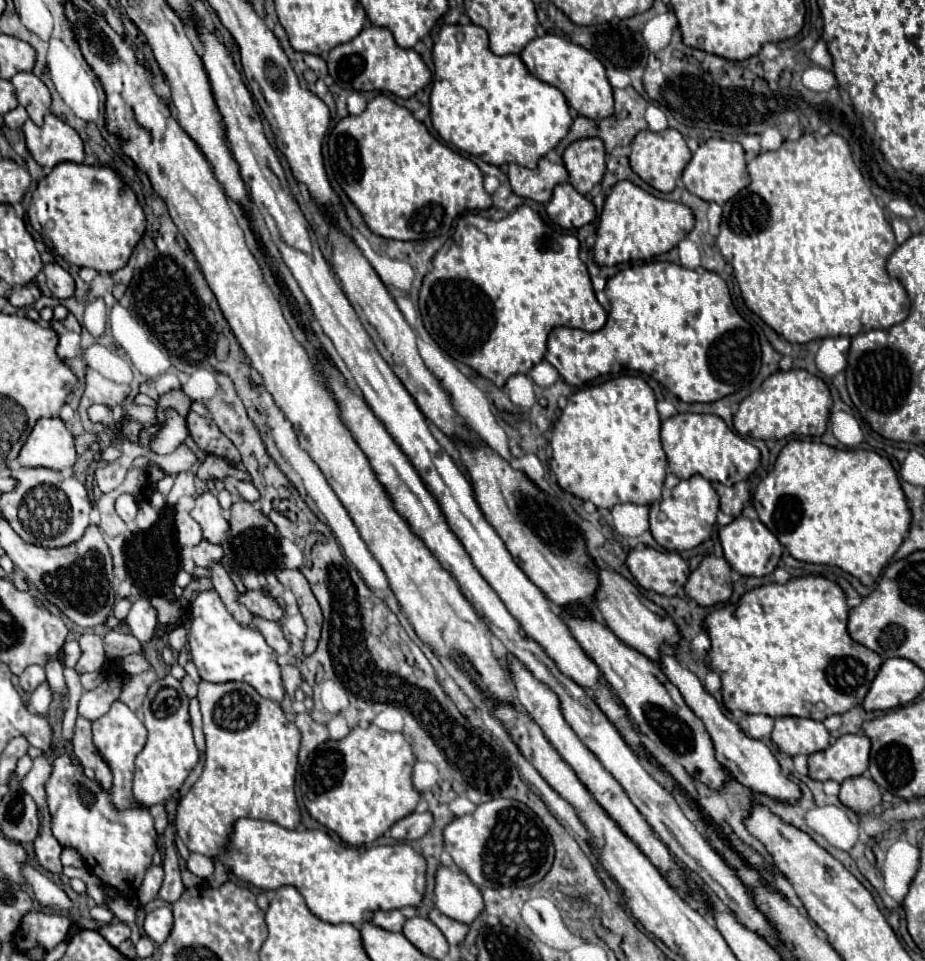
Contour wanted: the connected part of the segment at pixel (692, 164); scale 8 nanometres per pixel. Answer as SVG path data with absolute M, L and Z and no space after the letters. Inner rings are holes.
M722 138L706 140L692 154L692 160L688 162L688 166L682 174L682 182L698 198L724 206L732 196L736 196L736 192L744 190L750 184L746 160L744 160L744 148L738 142L726 142Z

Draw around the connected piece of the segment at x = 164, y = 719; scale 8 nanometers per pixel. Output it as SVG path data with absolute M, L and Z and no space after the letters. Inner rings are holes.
M164 676L158 680L142 706L144 726L148 730L148 742L144 750L136 756L136 772L134 772L134 798L150 808L154 804L162 804L174 792L178 792L188 778L190 770L198 764L198 748L194 744L190 716L188 716L188 696L184 694L180 682L174 676Z

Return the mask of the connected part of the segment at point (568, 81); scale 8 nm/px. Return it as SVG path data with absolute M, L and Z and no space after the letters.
M546 34L542 38L534 38L522 52L520 52L522 62L534 74L538 80L556 86L568 100L568 104L586 118L602 120L612 116L614 112L614 96L612 96L612 86L606 78L606 68L598 58L594 58L586 48L572 44L570 40L562 36L552 36Z

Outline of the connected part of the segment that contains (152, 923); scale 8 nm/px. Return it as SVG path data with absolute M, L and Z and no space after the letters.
M158 908L158 910L150 912L150 914L146 914L144 932L156 944L162 944L172 932L172 910L170 908Z

